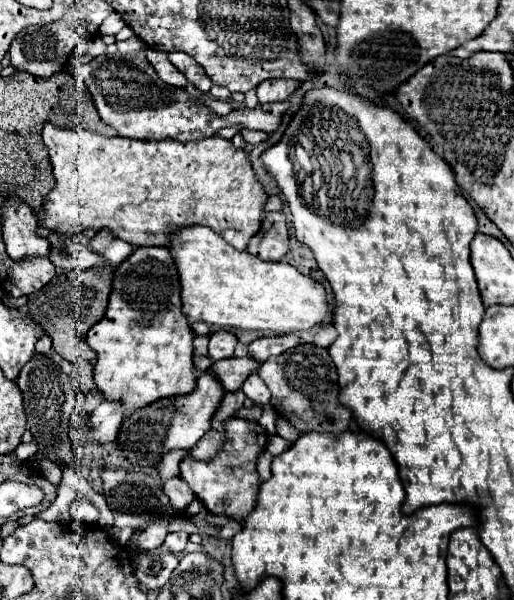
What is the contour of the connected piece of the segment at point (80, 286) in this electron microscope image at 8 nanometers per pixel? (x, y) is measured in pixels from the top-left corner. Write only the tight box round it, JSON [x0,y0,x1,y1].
[29,266,115,364]

